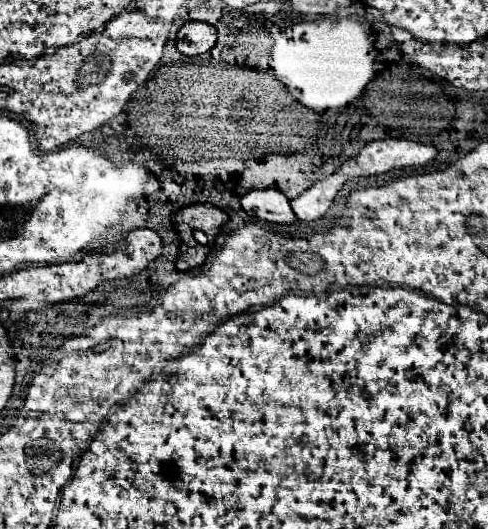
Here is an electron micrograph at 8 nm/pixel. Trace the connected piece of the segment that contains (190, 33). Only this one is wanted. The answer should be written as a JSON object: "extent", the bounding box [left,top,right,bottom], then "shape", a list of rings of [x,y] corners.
{"extent":[176,20,216,56],"shape":[[[190,20],[178,30],[176,48],[186,56],[198,56],[208,52],[216,44],[216,28],[208,22]]]}

